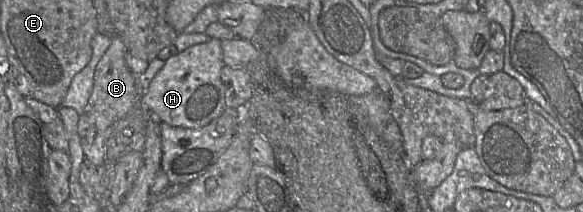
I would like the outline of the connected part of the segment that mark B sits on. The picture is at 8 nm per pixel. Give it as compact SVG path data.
M116 35L112 38L110 47L95 69L93 92L79 117L78 134L85 160L95 166L100 166L107 161L105 144L112 125L125 117L137 103L140 103L141 90L140 86L138 87L138 78L126 64L127 52L127 46L121 37Z

